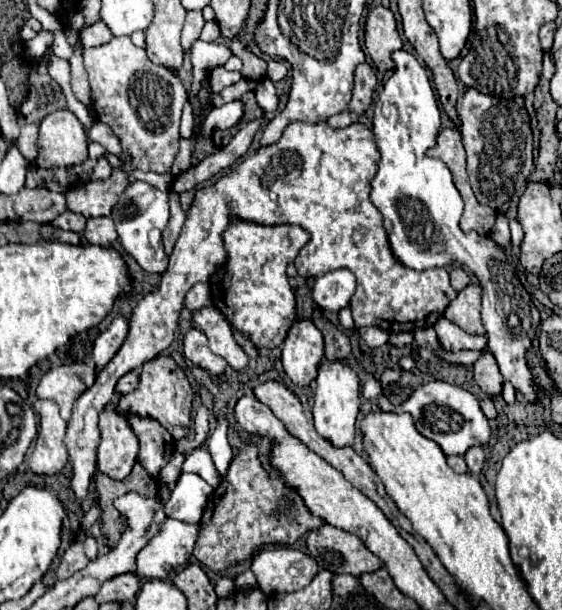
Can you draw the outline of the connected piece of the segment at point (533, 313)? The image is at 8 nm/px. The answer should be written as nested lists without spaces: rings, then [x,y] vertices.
[[[396,51],[394,63],[394,75],[386,81],[374,107],[372,131],[380,151],[380,165],[372,181],[370,201],[384,215],[384,229],[390,237],[390,247],[402,265],[424,271],[460,261],[478,277],[484,289],[482,323],[486,327],[488,349],[496,357],[504,379],[510,381],[516,391],[524,393],[528,401],[534,401],[536,397],[532,375],[526,365],[526,351],[538,335],[538,309],[518,281],[514,267],[506,261],[504,249],[490,237],[468,237],[458,227],[464,203],[454,187],[452,173],[442,161],[426,157],[426,151],[436,145],[442,125],[428,73],[416,57],[406,51]]]

